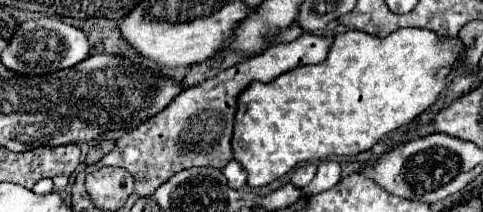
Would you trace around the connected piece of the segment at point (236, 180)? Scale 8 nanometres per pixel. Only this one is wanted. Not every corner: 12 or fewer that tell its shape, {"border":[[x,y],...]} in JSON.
{"border":[[236,160],[222,172],[234,190],[246,186],[246,172]]}

